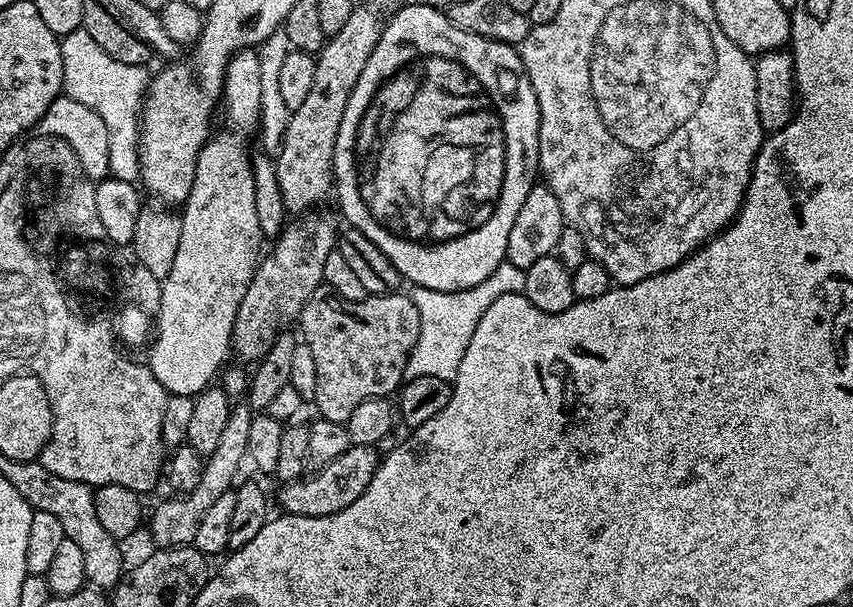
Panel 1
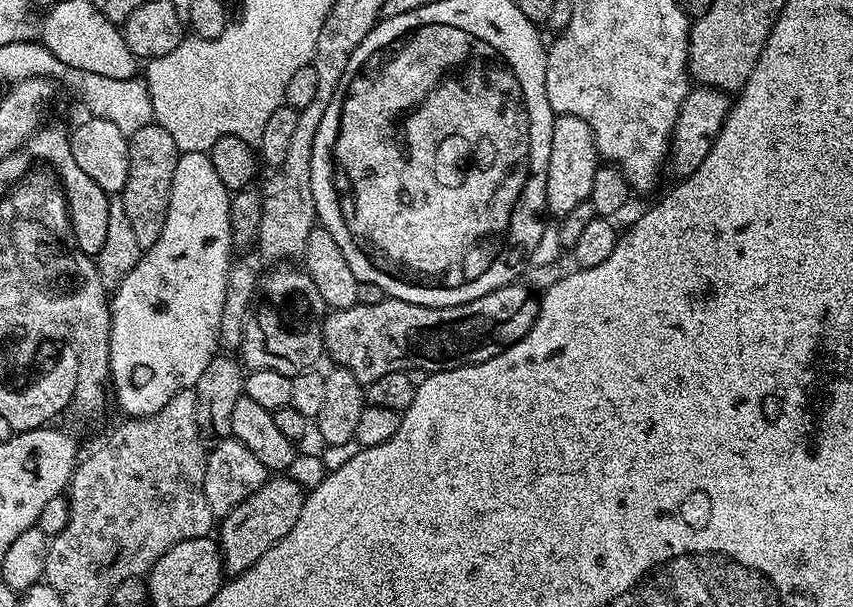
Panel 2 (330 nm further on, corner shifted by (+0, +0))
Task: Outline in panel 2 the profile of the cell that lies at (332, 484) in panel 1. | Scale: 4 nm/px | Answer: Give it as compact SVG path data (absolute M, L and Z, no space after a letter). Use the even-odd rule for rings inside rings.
M276 474L264 481L262 487L254 490L234 510L230 510L228 515L223 517L218 524L220 536L218 543L220 546L220 556L224 559L224 571L228 574L239 574L250 570L266 550L270 550L298 522L298 514L302 514L306 489L298 482L294 482L287 474Z

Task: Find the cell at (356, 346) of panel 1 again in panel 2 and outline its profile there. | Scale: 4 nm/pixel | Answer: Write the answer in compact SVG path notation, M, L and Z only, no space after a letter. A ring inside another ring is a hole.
M510 282L505 288L496 288L490 294L482 294L482 298L474 298L470 302L462 302L458 306L442 306L435 308L434 306L418 306L410 302L402 302L401 300L393 300L385 298L382 302L374 302L374 306L366 306L365 304L356 304L352 308L337 308L329 311L324 317L324 350L327 359L332 359L333 365L350 370L350 374L354 374L354 378L358 378L358 382L367 386L370 382L374 382L374 378L382 378L382 374L390 374L391 372L409 372L412 368L421 368L429 374L433 372L445 372L446 370L454 370L462 366L470 366L478 362L486 362L490 358L497 356L504 348L514 346L514 342L518 342L526 333L534 326L536 315L540 309L539 303L532 300L533 293L527 287Z

